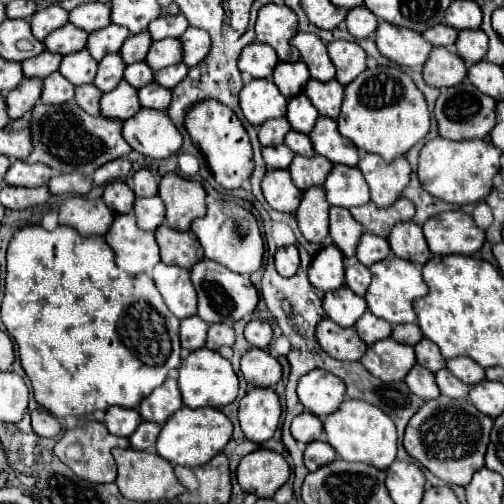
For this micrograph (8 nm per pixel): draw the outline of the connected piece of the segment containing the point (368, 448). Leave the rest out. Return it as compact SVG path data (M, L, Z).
M344 400L340 408L324 420L324 432L326 442L336 450L338 458L346 462L364 462L378 470L388 470L396 460L398 436L392 418L364 400Z

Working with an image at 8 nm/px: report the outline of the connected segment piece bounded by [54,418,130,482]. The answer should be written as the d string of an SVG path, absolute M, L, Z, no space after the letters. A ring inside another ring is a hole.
M78 418L76 428L64 432L64 436L60 438L60 442L58 442L56 448L54 448L54 454L56 454L62 462L66 462L66 464L72 468L72 472L78 474L80 478L86 478L86 480L90 480L90 482L114 482L114 478L116 478L116 462L114 462L114 458L112 458L112 454L110 454L110 450L112 450L114 446L128 448L130 444L128 444L128 438L118 438L118 436L110 434L108 428L106 428L102 422L88 420L88 418ZM74 442L78 442L78 444L84 446L84 458L82 458L80 462L72 462L72 460L68 460L68 458L64 456L66 446L68 446L68 444L74 444Z

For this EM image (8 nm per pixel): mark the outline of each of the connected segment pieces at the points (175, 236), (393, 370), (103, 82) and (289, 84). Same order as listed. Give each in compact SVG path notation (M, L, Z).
M160 224L154 230L154 236L160 246L162 262L166 262L166 264L182 266L182 268L190 270L196 262L200 262L204 258L202 246L192 230L180 232L180 230L174 230L166 224Z
M386 338L382 342L368 346L360 362L376 378L382 378L386 382L396 382L406 378L410 368L416 364L416 354L412 346Z
M120 52L108 54L98 62L98 74L94 78L94 86L98 86L102 92L114 90L124 78L124 68L126 68L126 62L122 60Z
M278 62L274 68L274 84L286 98L302 94L308 80L310 72L304 62Z

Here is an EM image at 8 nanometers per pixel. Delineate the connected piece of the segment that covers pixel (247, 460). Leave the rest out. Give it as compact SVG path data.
M258 448L240 460L236 476L242 490L258 498L272 498L274 492L288 482L290 466L282 454Z

